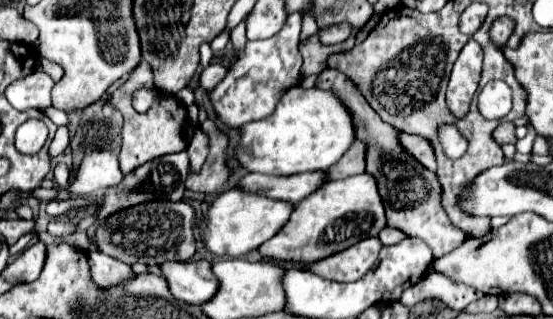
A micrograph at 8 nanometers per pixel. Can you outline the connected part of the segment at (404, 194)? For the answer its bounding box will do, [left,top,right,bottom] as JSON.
[315,69,467,259]

